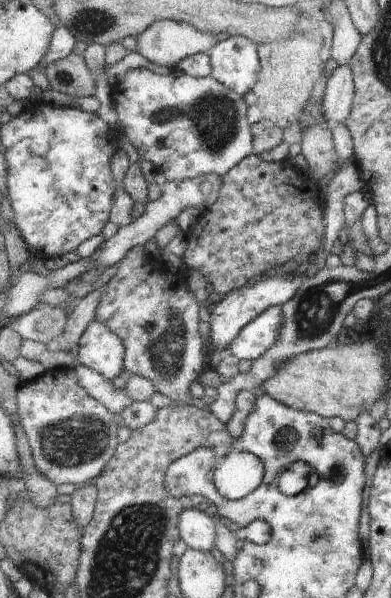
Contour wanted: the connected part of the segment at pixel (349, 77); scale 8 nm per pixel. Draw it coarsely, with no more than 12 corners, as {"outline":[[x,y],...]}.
{"outline":[[351,64],[339,66],[327,83],[329,122],[351,118],[356,86]]}

